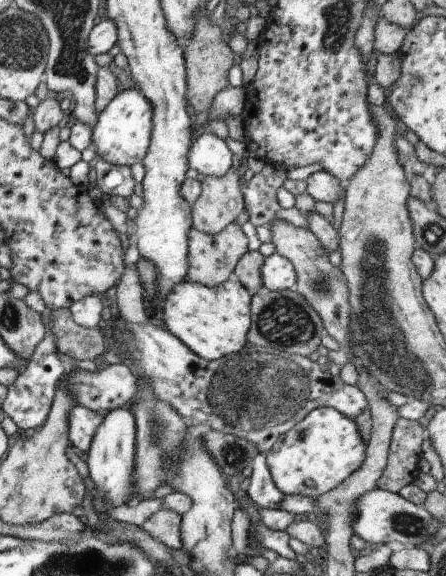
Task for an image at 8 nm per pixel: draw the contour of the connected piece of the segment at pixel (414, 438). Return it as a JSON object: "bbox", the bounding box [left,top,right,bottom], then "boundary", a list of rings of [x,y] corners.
{"bbox":[376,419,424,493],"boundary":[[[396,419],[388,444],[385,467],[376,487],[397,493],[402,486],[415,480],[424,437],[424,429],[418,421]]]}

